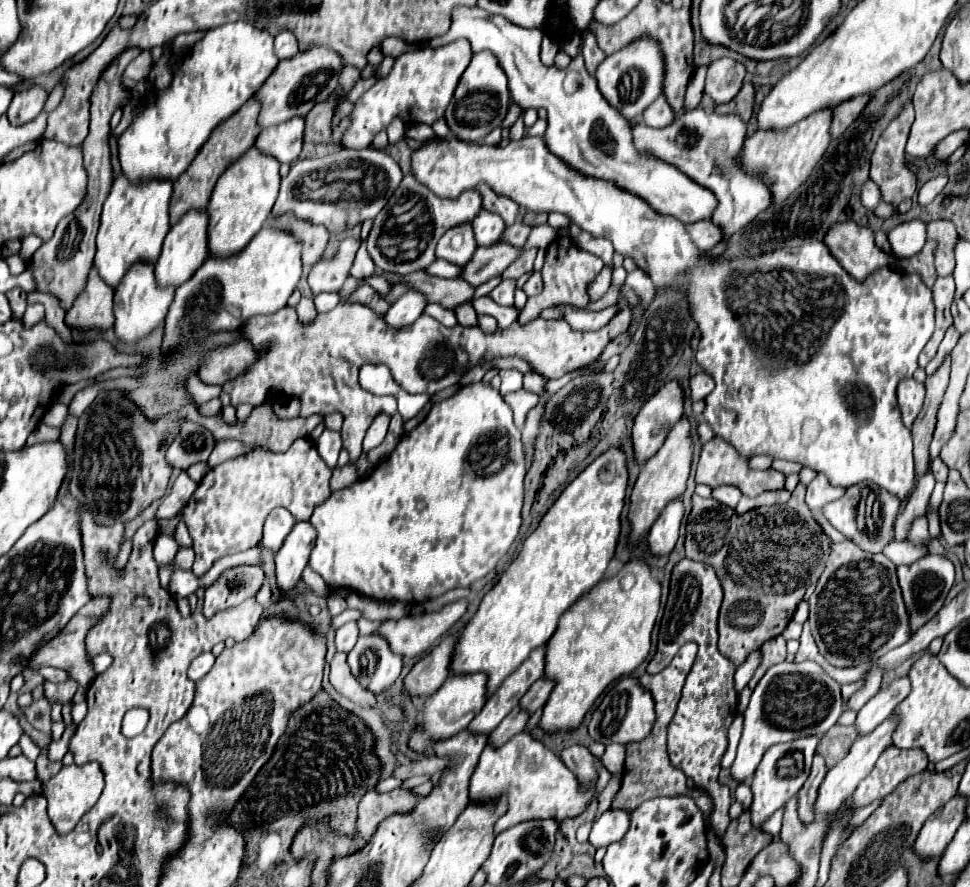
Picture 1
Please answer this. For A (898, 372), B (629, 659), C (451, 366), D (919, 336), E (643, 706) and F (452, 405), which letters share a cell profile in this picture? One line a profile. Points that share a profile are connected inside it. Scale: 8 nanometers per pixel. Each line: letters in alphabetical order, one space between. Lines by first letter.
A D
B
C
E
F

